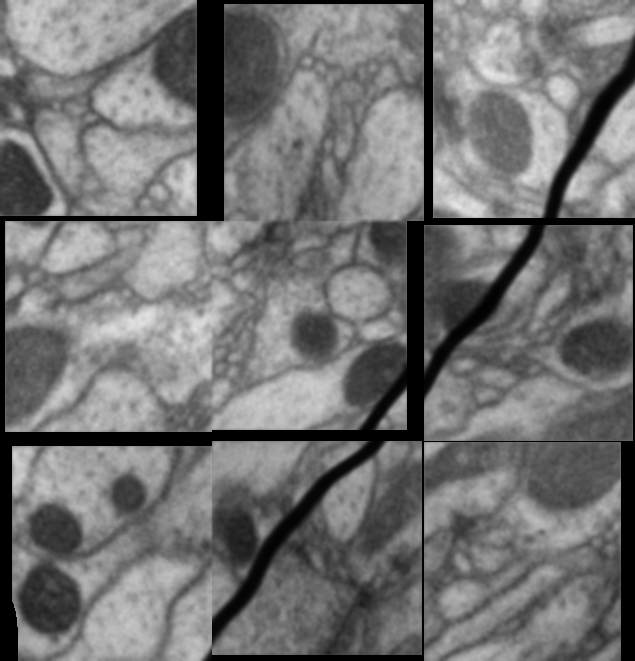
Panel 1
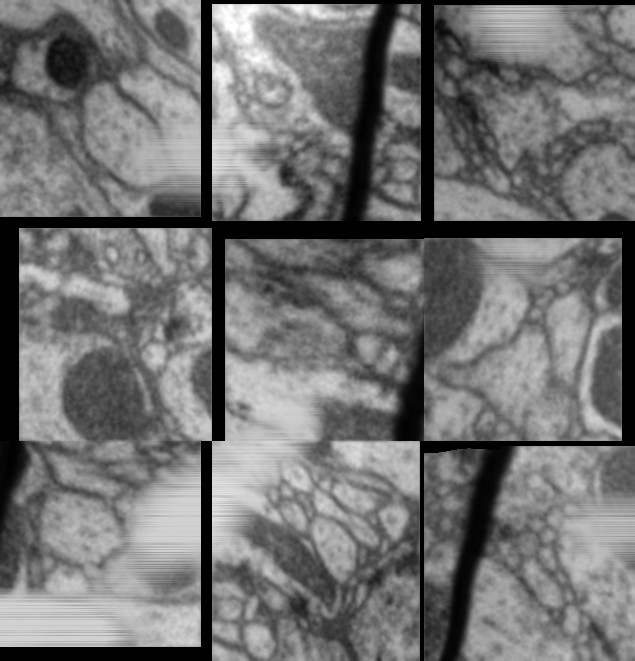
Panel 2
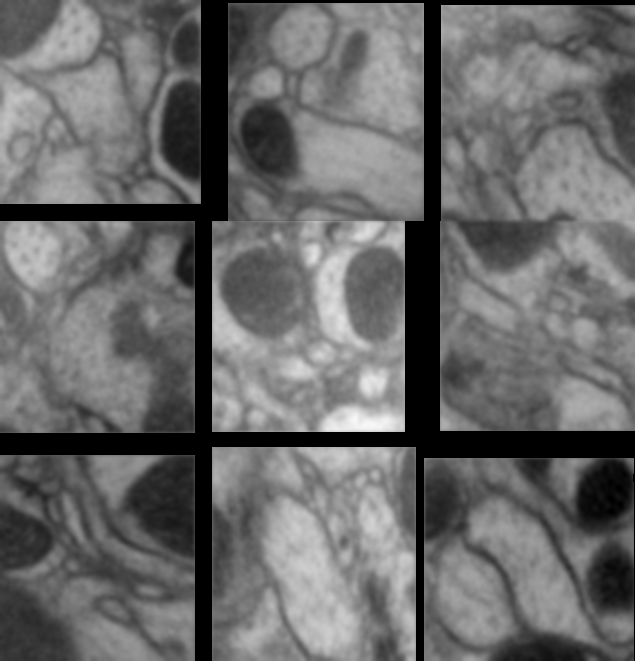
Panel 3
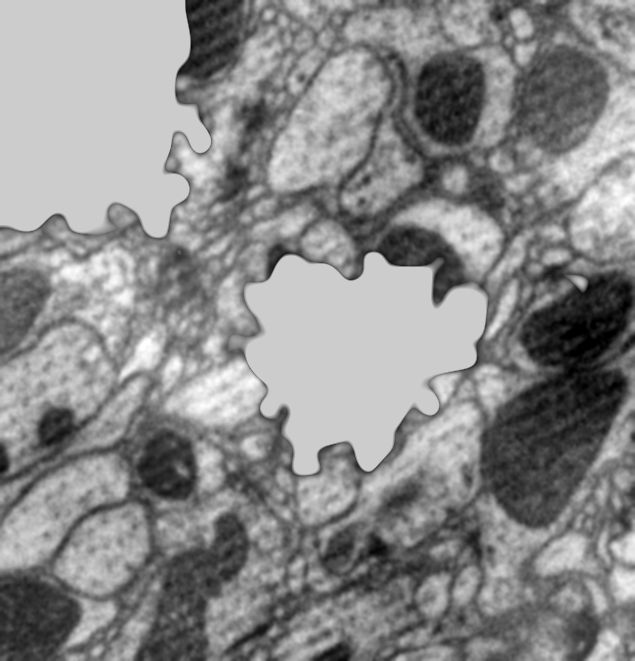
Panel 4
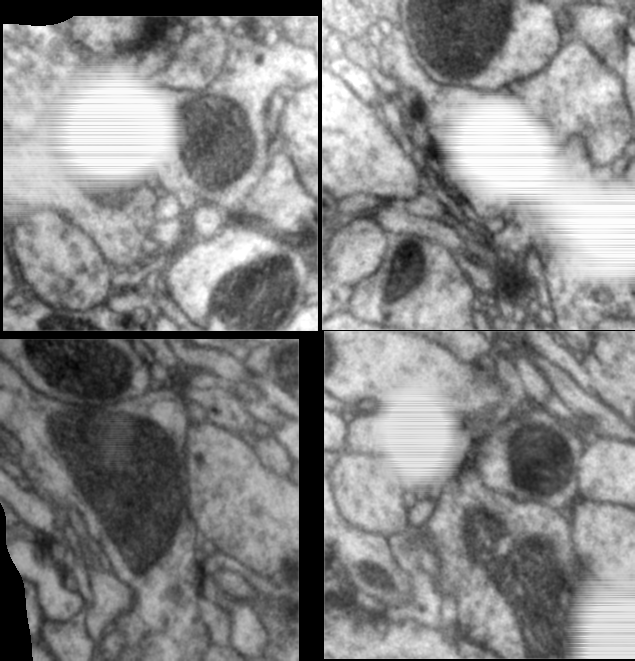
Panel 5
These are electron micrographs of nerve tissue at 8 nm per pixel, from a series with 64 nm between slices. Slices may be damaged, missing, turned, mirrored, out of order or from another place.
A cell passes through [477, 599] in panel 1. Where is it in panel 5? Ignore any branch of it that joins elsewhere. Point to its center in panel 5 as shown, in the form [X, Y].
[248, 636]

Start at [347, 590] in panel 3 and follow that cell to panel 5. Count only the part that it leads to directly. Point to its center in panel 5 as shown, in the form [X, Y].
[347, 147]

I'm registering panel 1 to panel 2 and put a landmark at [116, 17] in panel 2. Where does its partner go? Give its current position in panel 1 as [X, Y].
[188, 493]

